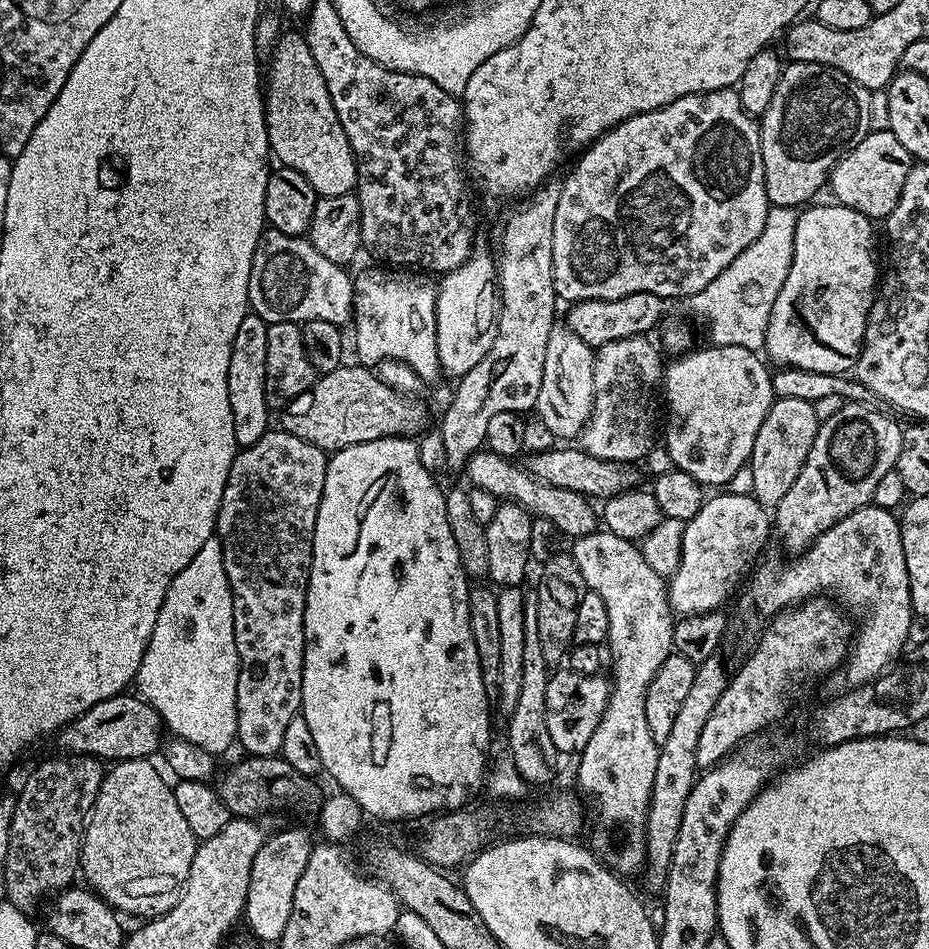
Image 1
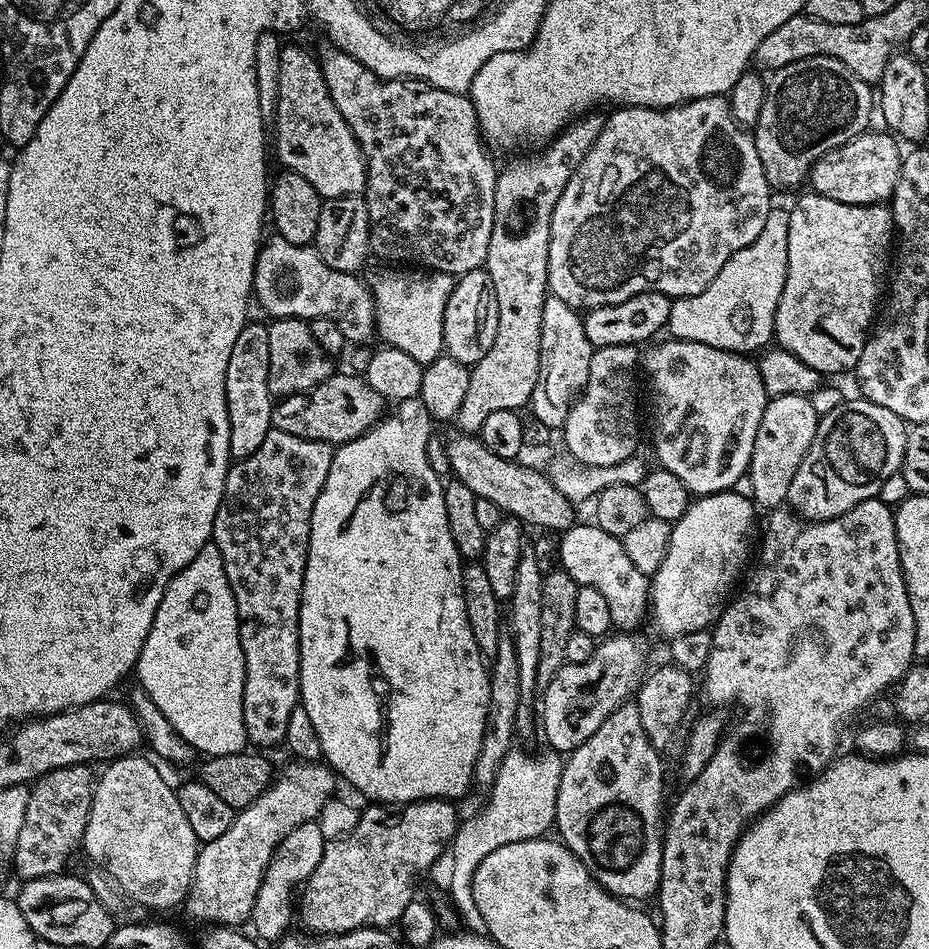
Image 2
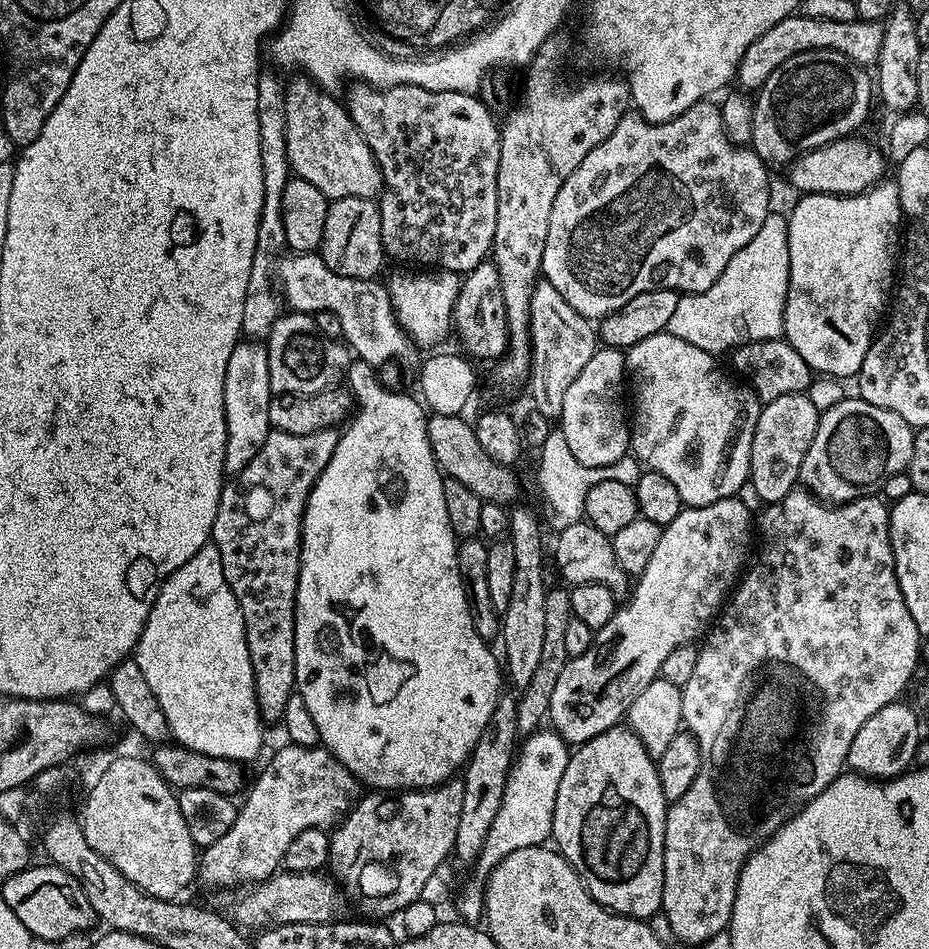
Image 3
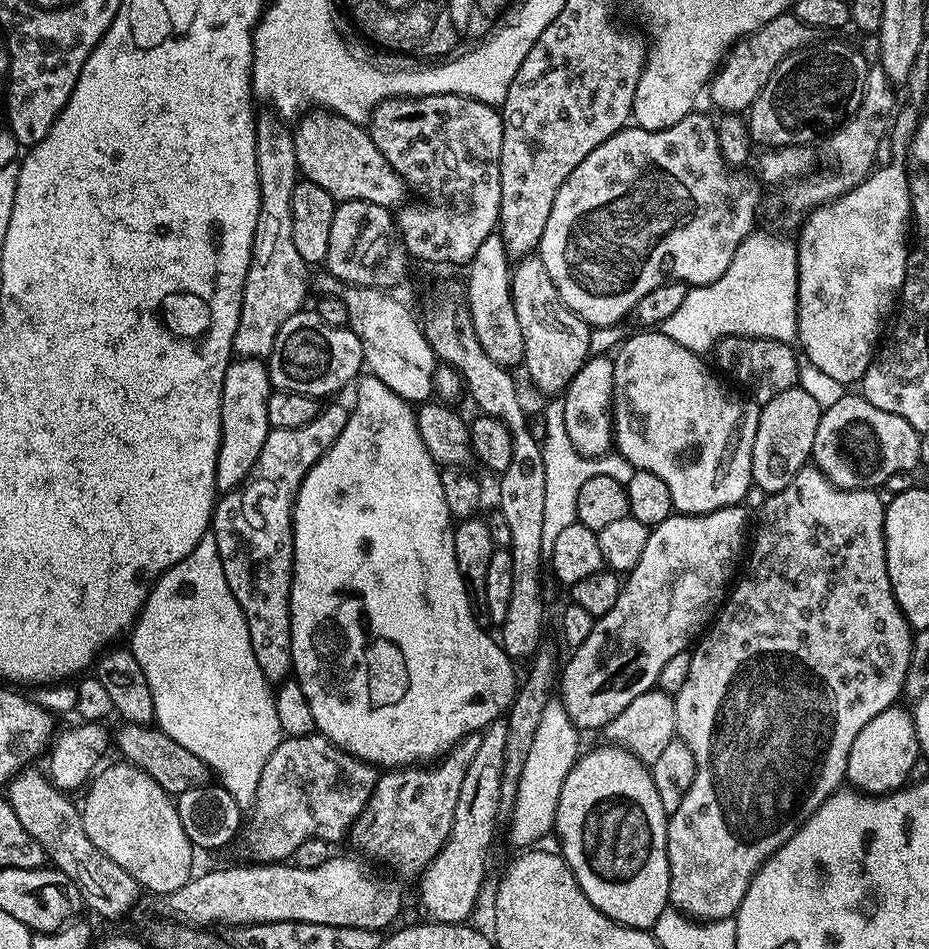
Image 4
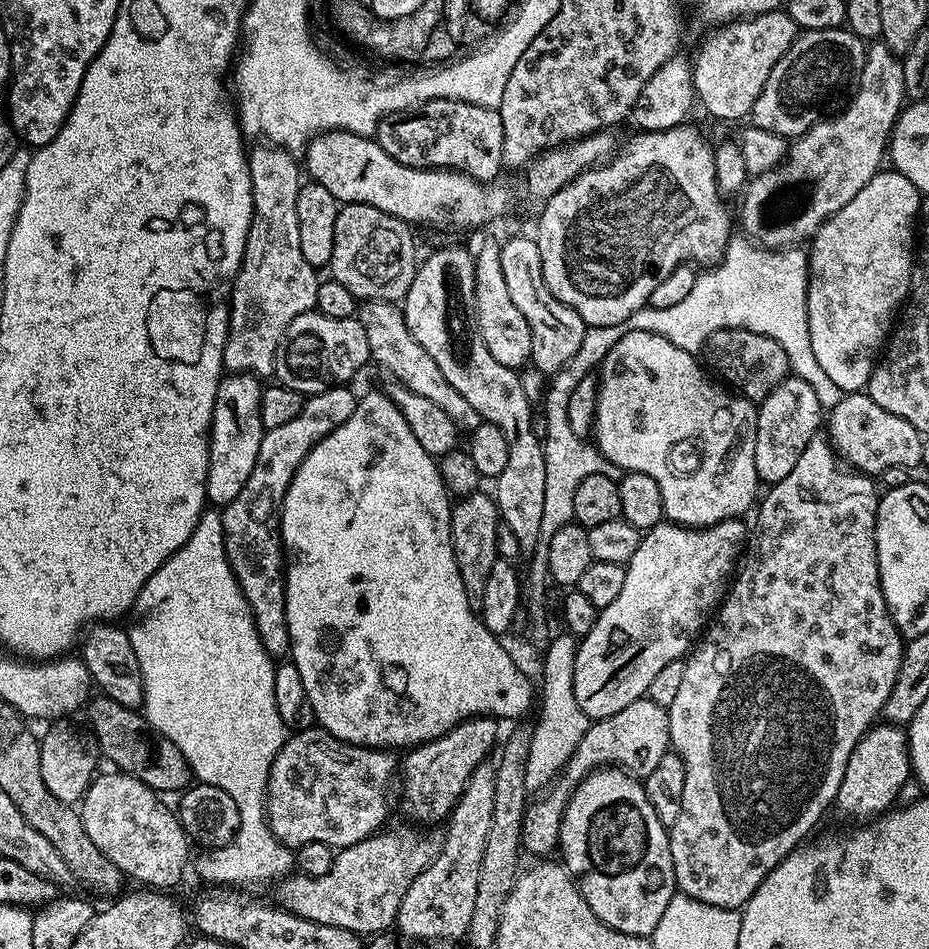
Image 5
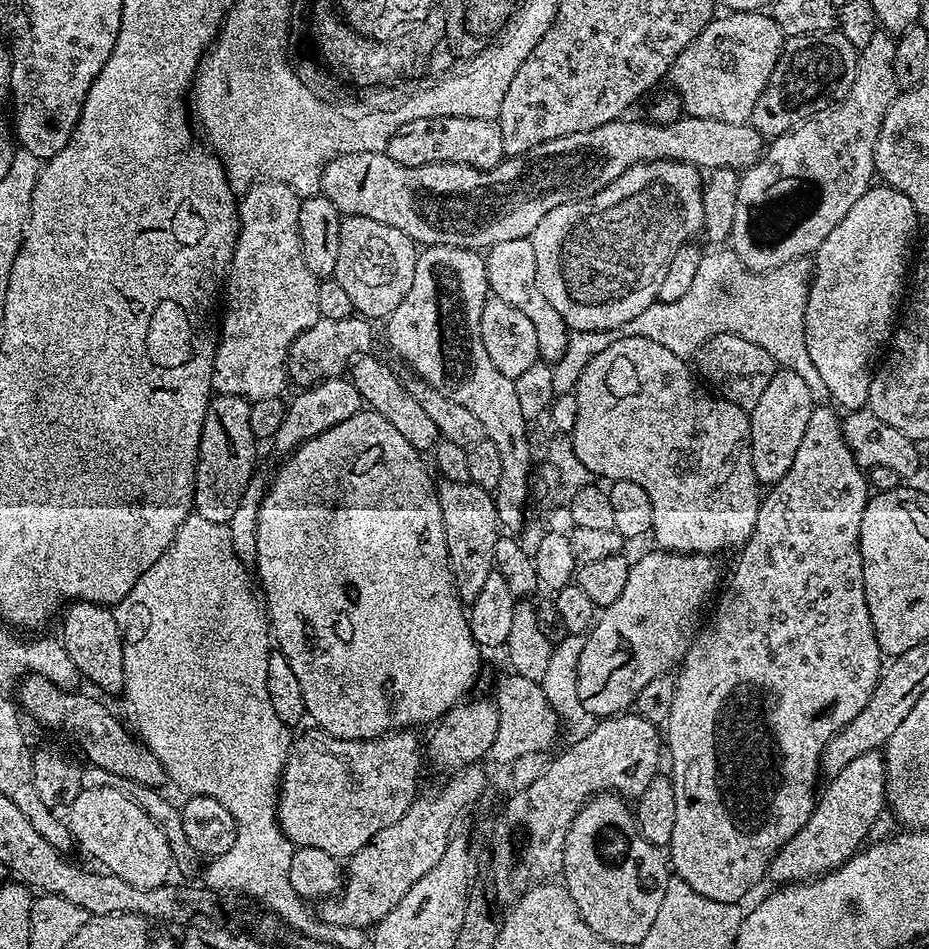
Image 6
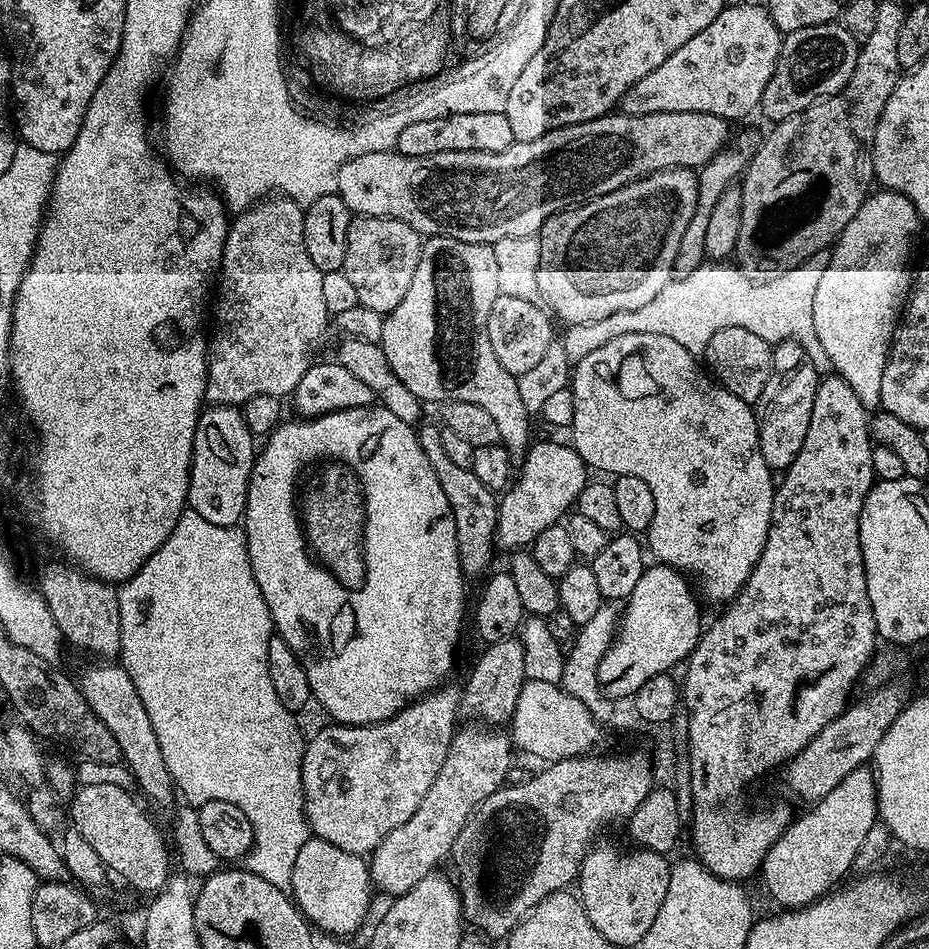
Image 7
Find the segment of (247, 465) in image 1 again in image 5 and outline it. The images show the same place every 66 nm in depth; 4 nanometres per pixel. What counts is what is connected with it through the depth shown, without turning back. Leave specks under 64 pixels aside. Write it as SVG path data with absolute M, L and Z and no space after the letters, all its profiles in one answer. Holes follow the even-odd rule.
M337 386L328 388L324 392L313 392L305 399L302 410L294 418L290 418L290 422L285 422L283 426L267 429L262 438L262 446L258 446L258 462L254 462L254 470L250 470L250 478L246 478L246 486L242 486L242 494L238 494L238 498L234 498L234 502L223 505L220 512L228 565L231 566L232 573L236 576L240 592L246 598L247 611L252 613L258 630L258 638L269 656L273 658L287 657L290 652L286 598L284 597L286 557L280 543L280 510L284 503L284 495L298 466L306 458L306 454L310 454L310 450L314 450L314 446L319 440L326 438L335 428L342 426L342 422L346 422L346 418L350 418L350 414L354 414L358 396L350 389L351 387L348 386Z

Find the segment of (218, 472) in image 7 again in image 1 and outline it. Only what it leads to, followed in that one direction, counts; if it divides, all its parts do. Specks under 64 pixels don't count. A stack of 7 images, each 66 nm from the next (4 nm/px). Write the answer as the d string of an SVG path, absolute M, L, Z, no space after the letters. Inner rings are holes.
M255 314L242 318L238 334L234 334L234 346L230 350L228 389L230 410L234 414L234 438L240 448L249 448L269 431L270 409L266 402L266 330L268 323Z

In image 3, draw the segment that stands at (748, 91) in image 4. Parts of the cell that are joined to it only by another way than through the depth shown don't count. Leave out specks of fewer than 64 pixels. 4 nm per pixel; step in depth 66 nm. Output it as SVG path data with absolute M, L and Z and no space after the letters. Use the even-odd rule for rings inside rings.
M793 14L782 18L782 22L770 26L770 30L766 30L766 34L758 38L758 42L749 46L746 54L742 54L740 65L736 68L735 79L738 84L740 80L741 89L758 90L764 85L766 78L770 78L770 74L778 70L782 62L786 62L786 58L794 58L794 54L802 54L810 50L834 50L853 64L872 66L875 65L878 54L882 50L883 37L884 26L879 20L857 18L850 22L822 22L822 18L806 18Z

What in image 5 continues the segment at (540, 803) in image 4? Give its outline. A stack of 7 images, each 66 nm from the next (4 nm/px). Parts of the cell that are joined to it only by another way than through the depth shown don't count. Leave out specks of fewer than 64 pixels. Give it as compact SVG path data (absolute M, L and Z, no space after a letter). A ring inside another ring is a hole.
M557 633L544 650L542 688L538 690L539 695L540 692L542 694L541 700L540 697L538 700L542 710L538 716L539 721L532 728L531 752L526 766L526 784L530 792L547 787L559 775L591 724L574 696L574 662L578 640L572 633L561 633Z

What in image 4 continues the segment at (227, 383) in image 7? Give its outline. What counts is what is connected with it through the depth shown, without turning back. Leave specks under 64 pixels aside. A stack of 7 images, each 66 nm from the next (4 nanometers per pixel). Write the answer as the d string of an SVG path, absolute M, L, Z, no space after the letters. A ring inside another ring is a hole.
M271 110L261 111L257 115L255 126L254 154L258 166L260 209L258 226L254 226L250 270L246 274L246 286L242 290L242 310L238 314L238 330L234 330L232 343L233 353L240 358L267 358L274 346L274 338L278 338L278 330L282 330L282 322L286 322L286 318L290 318L305 307L304 295L308 292L308 272L310 272L309 265L305 264L298 250L294 250L294 222L290 210L290 198L294 194L294 186L298 183L298 169L292 137L293 129Z

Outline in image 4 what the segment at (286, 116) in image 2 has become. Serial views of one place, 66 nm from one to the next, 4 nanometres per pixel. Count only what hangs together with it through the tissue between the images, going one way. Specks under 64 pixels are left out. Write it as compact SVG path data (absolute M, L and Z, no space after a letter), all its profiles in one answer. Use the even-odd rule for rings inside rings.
M309 110L295 121L292 137L294 138L296 167L299 175L305 180L322 186L322 190L329 192L333 200L337 202L342 200L365 200L389 210L405 203L406 185L404 180L397 176L390 166L390 162L386 162L382 150L378 150L378 146L374 146L374 142L368 137L367 131L361 125L342 118L336 112Z

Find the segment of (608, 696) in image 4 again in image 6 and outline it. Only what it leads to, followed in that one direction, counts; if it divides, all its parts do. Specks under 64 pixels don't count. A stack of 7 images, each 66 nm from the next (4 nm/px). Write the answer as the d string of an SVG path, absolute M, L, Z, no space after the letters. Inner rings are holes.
M683 550L655 551L646 553L640 561L637 559L633 563L630 578L622 590L622 595L618 597L618 602L607 605L599 613L595 628L587 635L577 670L577 688L582 706L593 717L615 716L631 709L642 686L646 686L650 678L661 676L673 667L672 663L675 665L683 661L685 652L696 639L701 627L700 611L708 603L709 607L717 595L716 583L720 580L720 568L712 561L713 557L709 553L689 554Z

